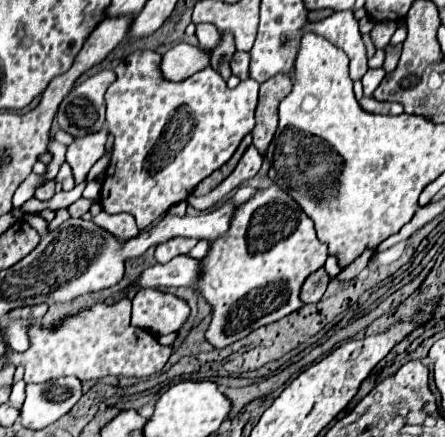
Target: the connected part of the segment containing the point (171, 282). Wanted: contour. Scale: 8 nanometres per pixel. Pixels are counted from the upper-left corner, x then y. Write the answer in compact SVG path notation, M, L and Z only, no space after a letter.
M179 255L179 257L171 259L171 263L165 263L165 265L157 263L153 267L147 267L133 281L133 285L137 285L139 289L145 289L145 287L151 287L151 289L191 287L195 283L195 279L199 279L199 259Z

